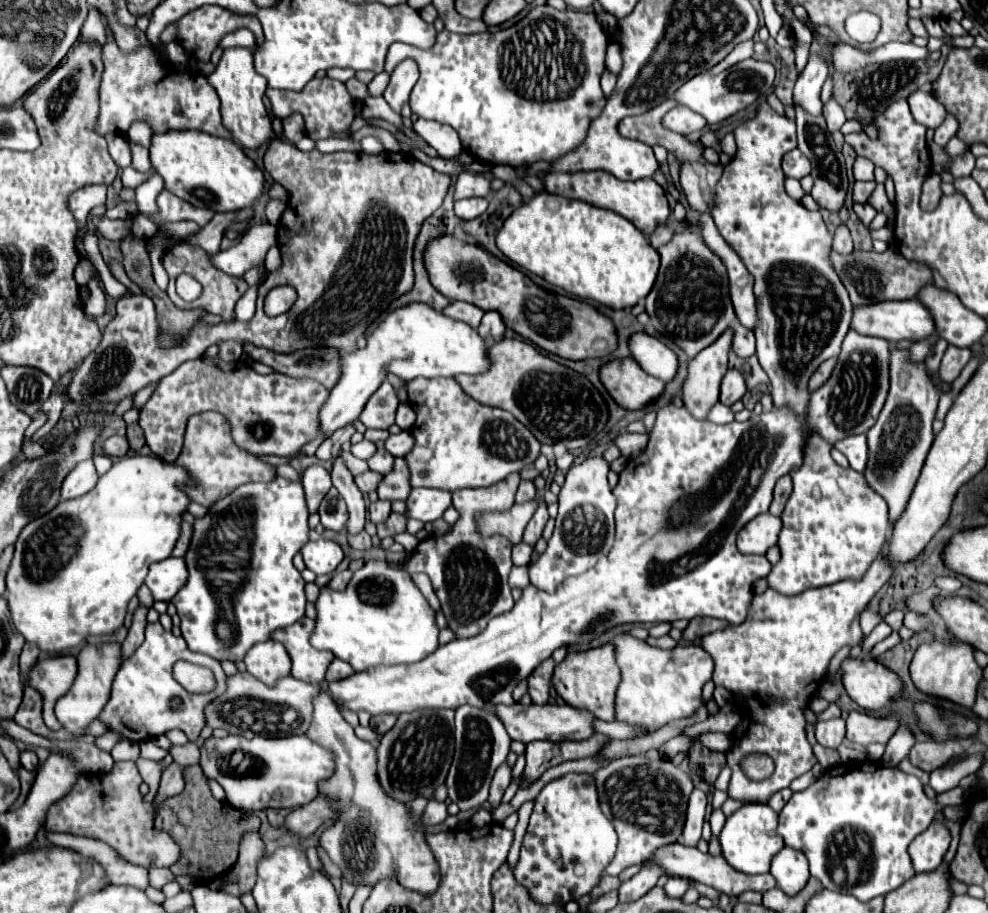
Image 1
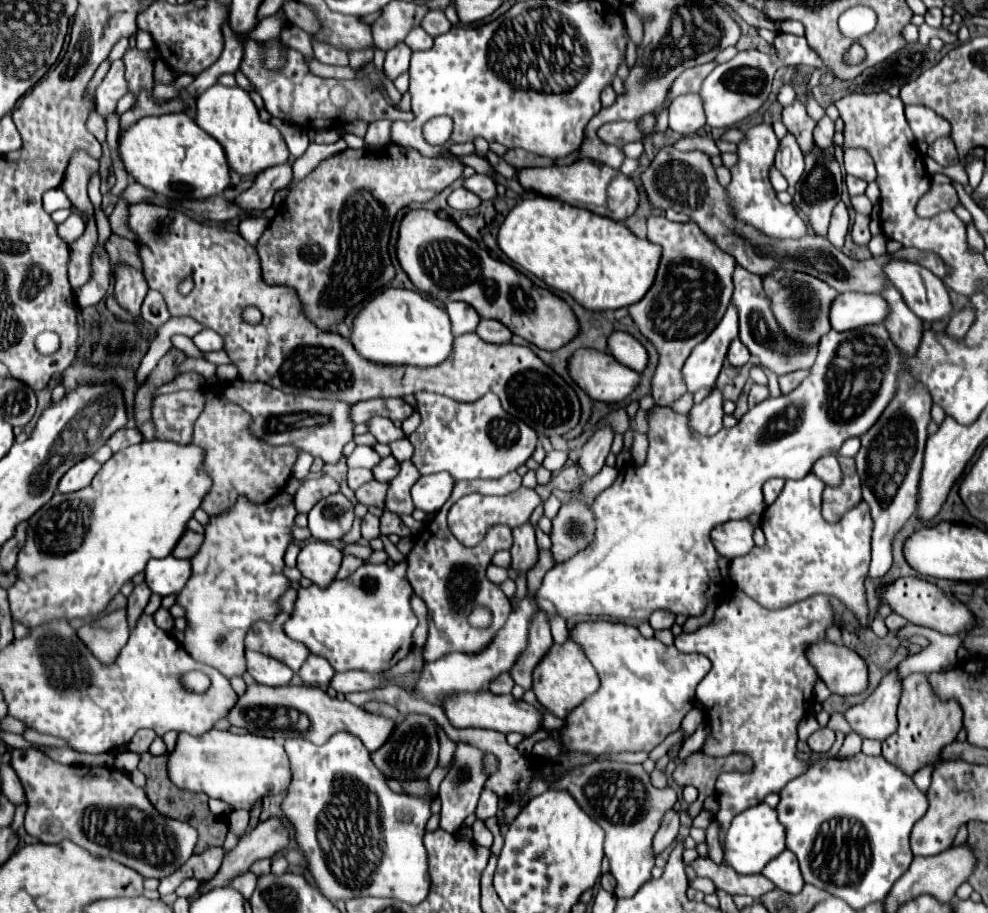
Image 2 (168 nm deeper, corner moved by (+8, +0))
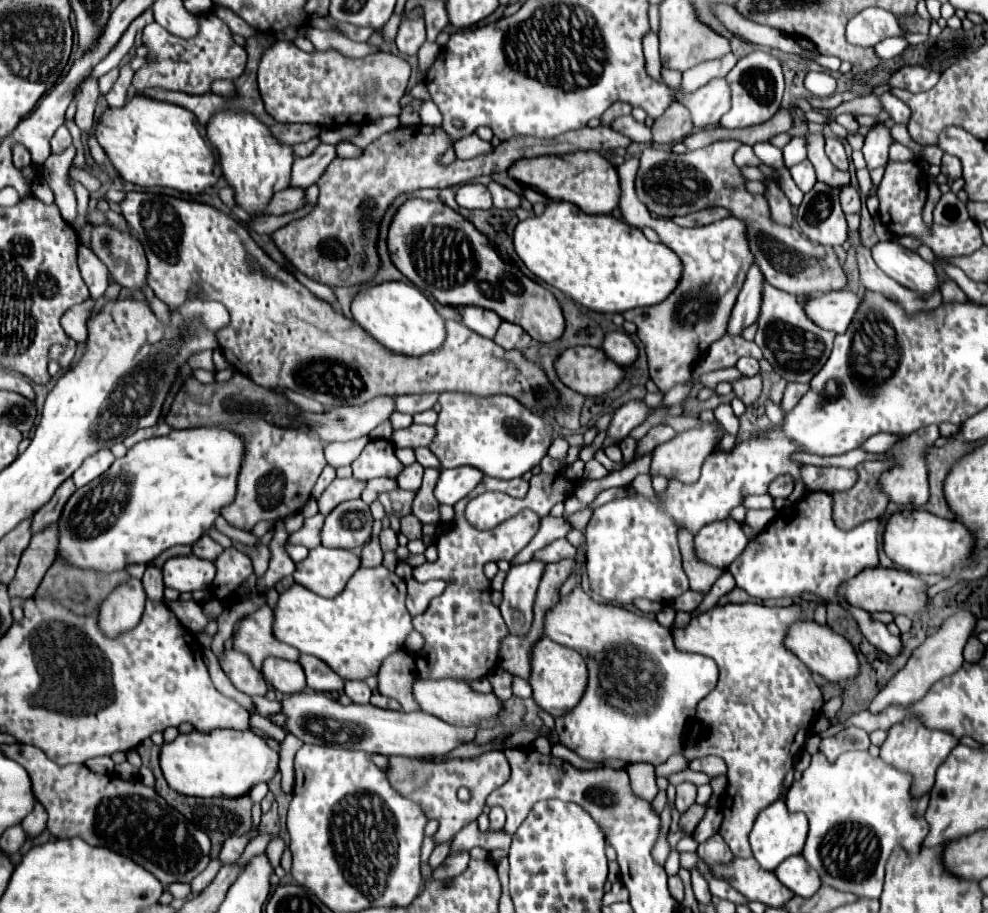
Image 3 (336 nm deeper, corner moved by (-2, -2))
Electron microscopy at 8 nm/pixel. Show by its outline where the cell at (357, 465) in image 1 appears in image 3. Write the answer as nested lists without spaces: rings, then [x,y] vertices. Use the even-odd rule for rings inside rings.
[[[374,478],[374,480],[370,480],[370,482],[366,484],[366,490],[362,492],[362,500],[364,500],[366,504],[372,504],[372,502],[378,498],[378,494],[382,494],[382,492],[392,492],[392,490],[396,490],[396,488],[398,488],[398,482],[396,482],[396,480]]]

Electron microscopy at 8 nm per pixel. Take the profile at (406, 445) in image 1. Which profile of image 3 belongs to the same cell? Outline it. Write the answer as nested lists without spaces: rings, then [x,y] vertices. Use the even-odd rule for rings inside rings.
[[[416,448],[416,460],[424,466],[424,468],[436,468],[442,470],[442,464],[438,462],[436,454],[430,448]]]

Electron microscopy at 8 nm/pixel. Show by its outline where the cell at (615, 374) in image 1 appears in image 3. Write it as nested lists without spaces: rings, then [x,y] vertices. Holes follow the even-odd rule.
[[[592,346],[562,350],[554,360],[554,368],[560,382],[582,396],[602,396],[624,378],[622,368]]]

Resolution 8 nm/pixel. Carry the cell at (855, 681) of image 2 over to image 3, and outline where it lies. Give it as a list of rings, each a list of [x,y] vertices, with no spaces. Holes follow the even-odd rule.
[[[796,620],[790,626],[790,630],[786,632],[784,642],[786,642],[786,648],[792,654],[798,654],[798,658],[812,672],[816,672],[816,674],[820,674],[820,676],[824,676],[824,678],[828,678],[832,682],[854,678],[858,674],[860,664],[858,664],[858,658],[856,658],[856,652],[852,648],[852,644],[844,636],[832,632],[828,626],[820,626],[814,620],[800,620],[800,622]]]

